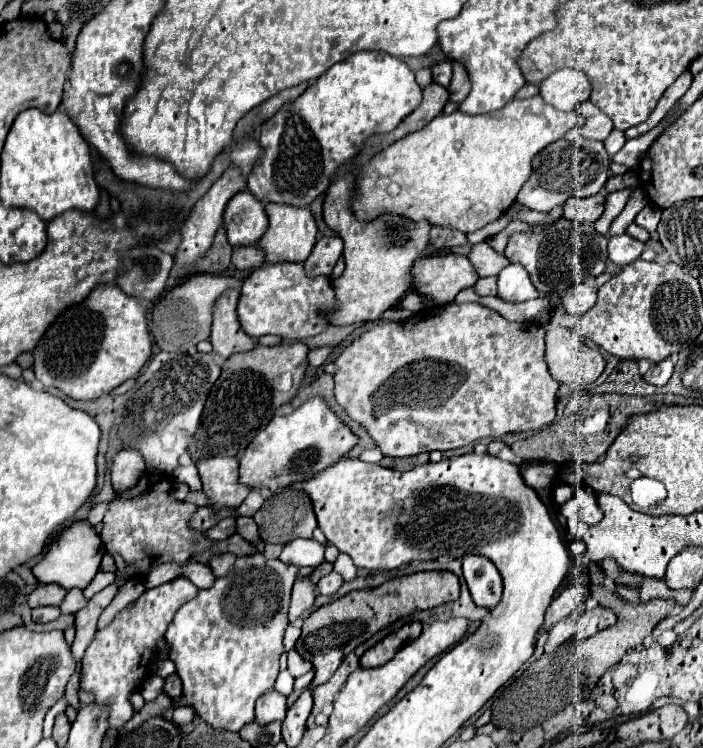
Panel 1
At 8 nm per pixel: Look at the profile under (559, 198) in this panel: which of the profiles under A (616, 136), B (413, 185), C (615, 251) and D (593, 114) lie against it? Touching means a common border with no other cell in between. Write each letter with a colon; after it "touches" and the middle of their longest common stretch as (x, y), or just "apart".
A: touches (605, 149)
B: touches (531, 164)
C: apart
D: touches (582, 138)

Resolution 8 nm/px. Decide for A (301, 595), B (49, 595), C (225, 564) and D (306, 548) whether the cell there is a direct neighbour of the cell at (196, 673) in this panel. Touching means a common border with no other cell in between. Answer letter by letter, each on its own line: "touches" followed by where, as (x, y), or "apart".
A: touches (290, 601)
B: apart
C: touches (228, 571)
D: touches (289, 563)

